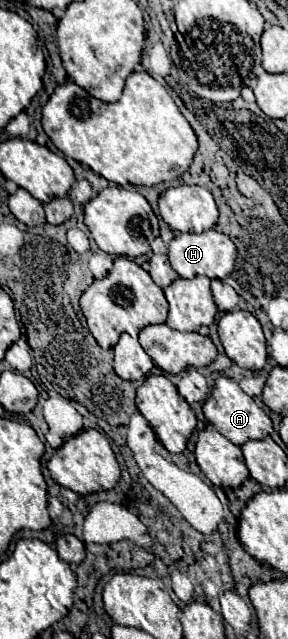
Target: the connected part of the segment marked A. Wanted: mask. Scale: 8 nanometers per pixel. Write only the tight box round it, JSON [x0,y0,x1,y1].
[204,378,272,446]

